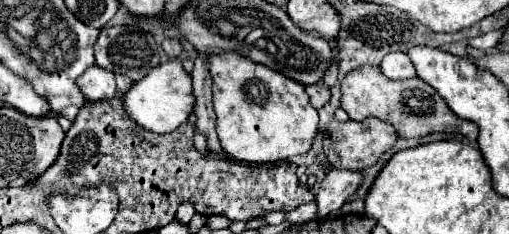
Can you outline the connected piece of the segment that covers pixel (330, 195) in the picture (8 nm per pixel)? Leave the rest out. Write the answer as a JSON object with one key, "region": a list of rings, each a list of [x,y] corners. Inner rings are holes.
{"region":[[[335,169],[327,173],[315,195],[319,213],[329,215],[331,211],[337,211],[345,201],[349,201],[349,197],[355,193],[359,183],[361,183],[361,173],[357,171]]]}

